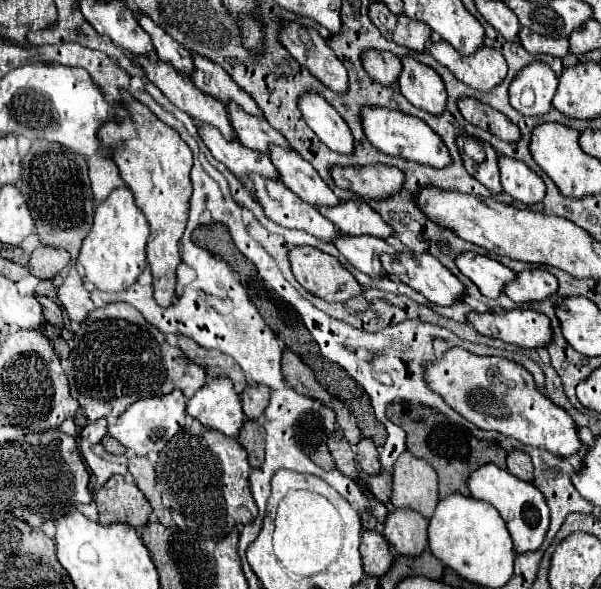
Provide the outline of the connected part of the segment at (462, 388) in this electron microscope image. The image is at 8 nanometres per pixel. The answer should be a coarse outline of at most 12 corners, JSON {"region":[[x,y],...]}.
{"region":[[449,348],[425,378],[453,410],[561,458],[573,418],[511,360]]}

